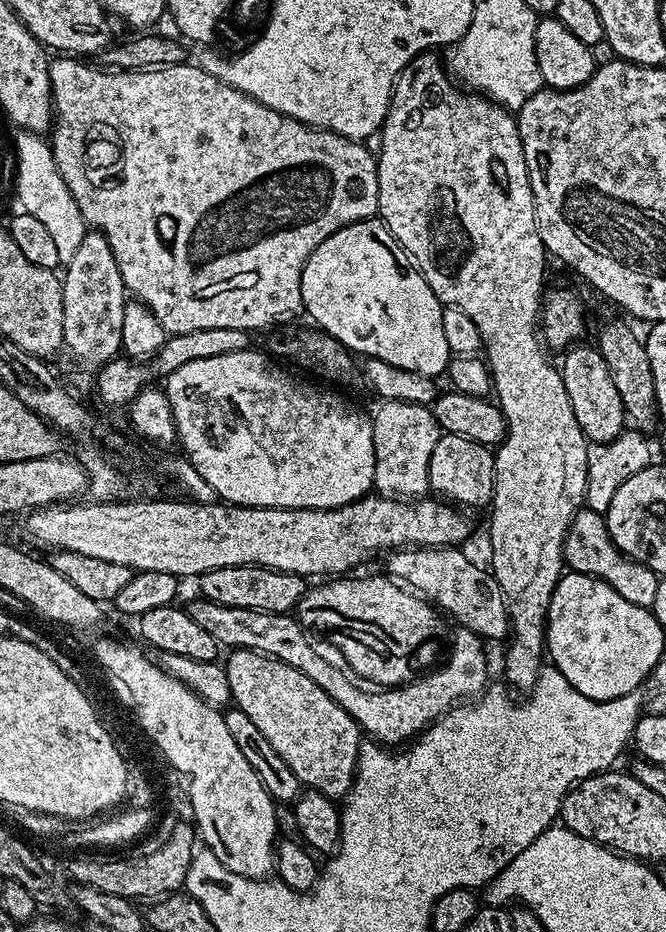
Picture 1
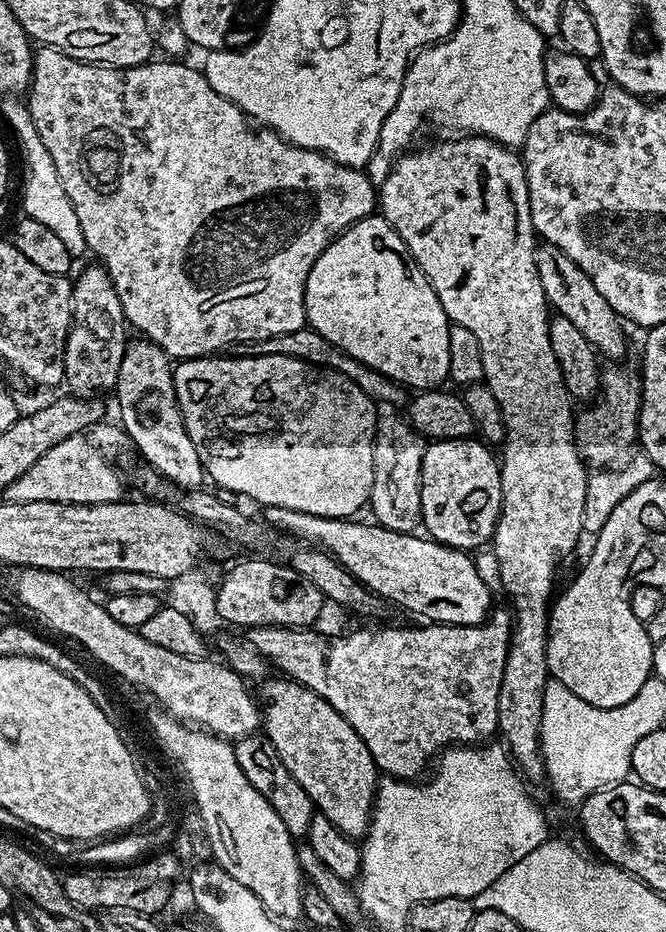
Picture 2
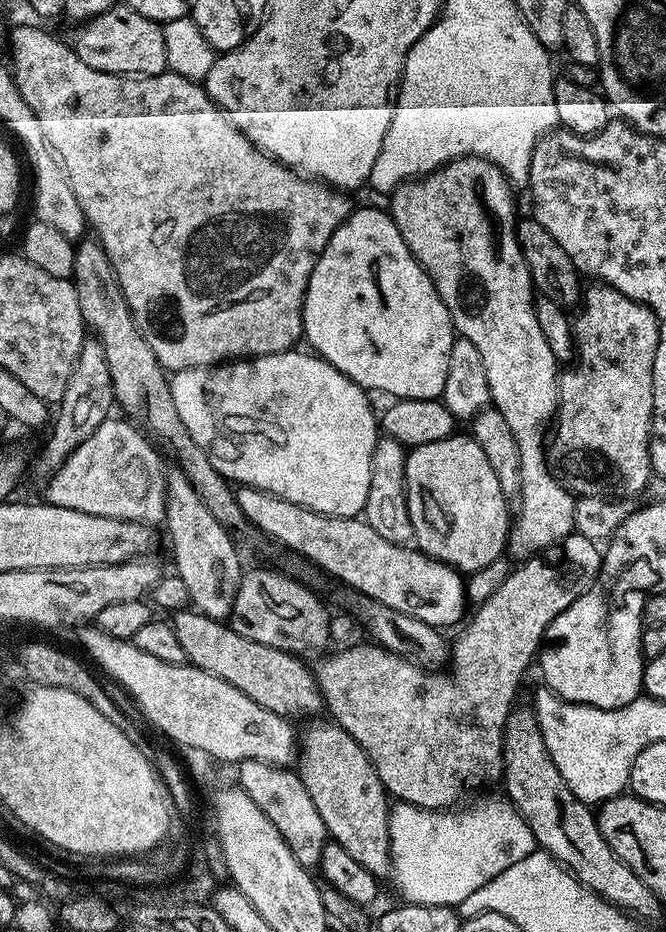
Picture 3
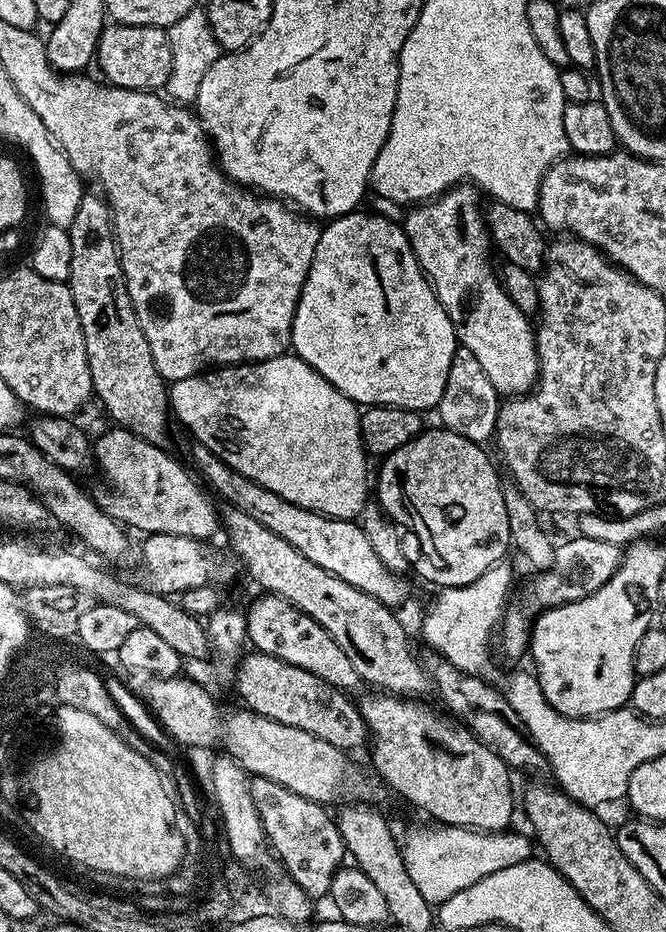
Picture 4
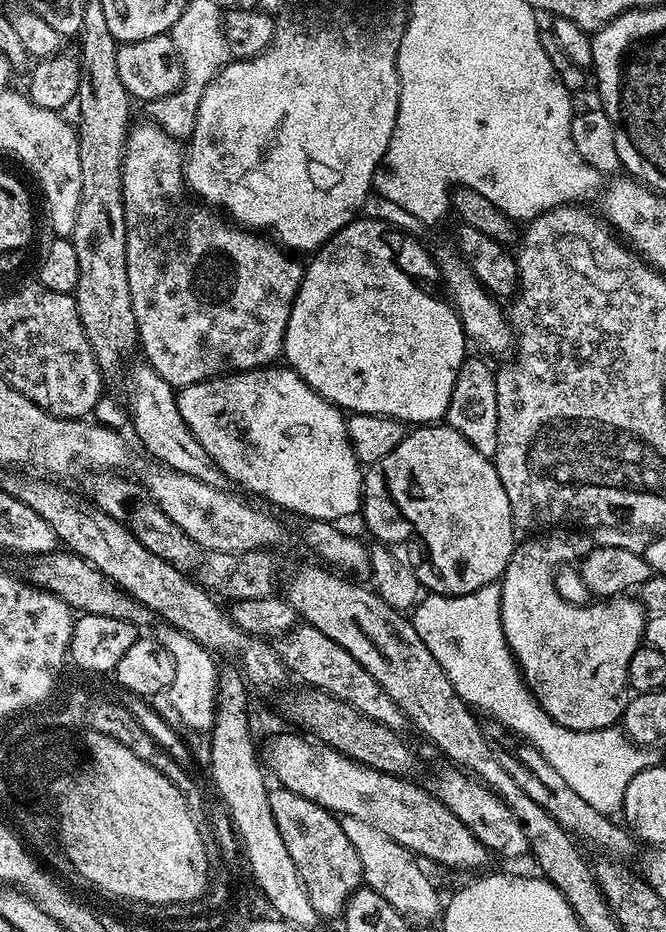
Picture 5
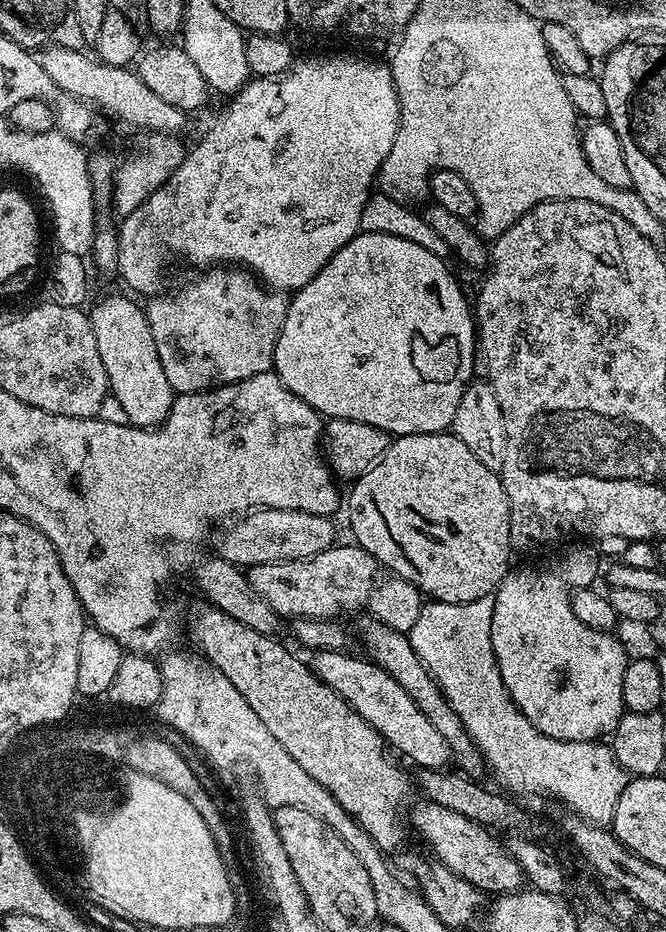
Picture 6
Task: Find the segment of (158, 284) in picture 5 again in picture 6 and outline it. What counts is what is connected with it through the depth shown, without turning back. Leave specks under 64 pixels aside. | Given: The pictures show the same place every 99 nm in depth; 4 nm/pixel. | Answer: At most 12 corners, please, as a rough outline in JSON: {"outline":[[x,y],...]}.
{"outline":[[212,266],[146,311],[173,393],[273,371],[289,297]]}

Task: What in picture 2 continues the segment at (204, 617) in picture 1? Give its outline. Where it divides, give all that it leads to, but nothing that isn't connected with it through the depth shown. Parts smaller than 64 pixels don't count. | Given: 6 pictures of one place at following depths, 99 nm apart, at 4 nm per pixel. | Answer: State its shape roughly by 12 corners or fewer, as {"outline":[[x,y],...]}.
{"outline":[[257,624],[385,777],[497,735],[512,633]]}

